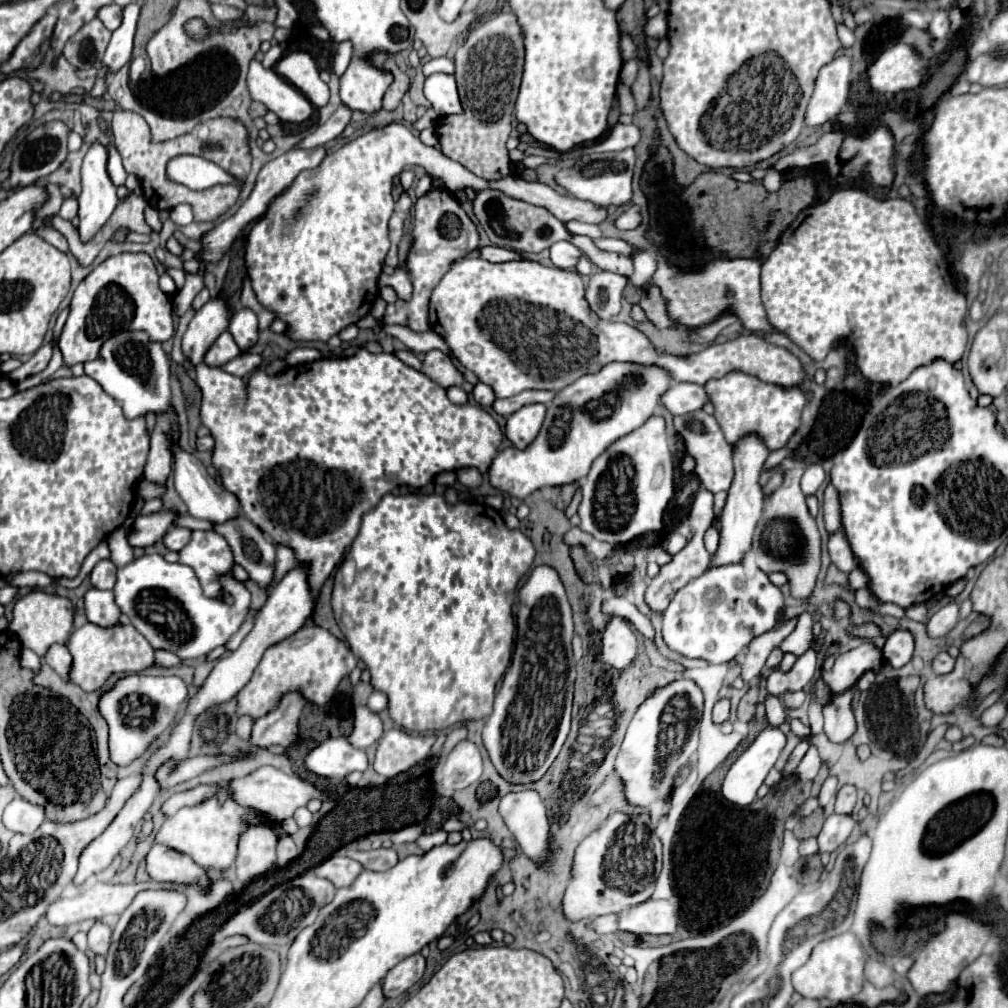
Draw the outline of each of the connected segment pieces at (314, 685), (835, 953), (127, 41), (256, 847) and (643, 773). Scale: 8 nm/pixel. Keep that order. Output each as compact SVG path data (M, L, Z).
M309 622L283 642L267 648L257 672L253 672L249 684L237 694L237 716L251 716L253 720L263 718L277 708L281 698L289 692L299 692L303 700L323 706L331 702L339 682L349 676L357 664L359 662L347 644L335 638L329 630Z
M845 932L839 936L827 938L813 948L809 960L793 972L793 988L803 998L829 998L839 1002L859 994L865 982L863 966L865 966L865 952L861 944L855 940L853 932Z
M129 4L123 10L123 24L113 32L113 38L107 46L107 52L103 56L101 66L107 70L107 74L117 74L125 64L131 62L133 52L133 22L139 18L139 4Z
M253 826L239 840L237 878L251 882L253 878L275 868L277 836L269 826Z
M679 678L655 688L637 708L615 762L617 774L625 782L625 796L631 804L649 806L653 800L671 794L673 778L697 750L701 714L703 692L689 678Z

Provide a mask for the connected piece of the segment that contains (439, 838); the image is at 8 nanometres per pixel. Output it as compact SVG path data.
M433 832L433 834L423 834L423 836L417 840L417 844L427 852L427 850L431 850L431 848L435 848L435 846L445 844L445 840L447 840L447 834L445 834L445 832L441 832L441 834Z

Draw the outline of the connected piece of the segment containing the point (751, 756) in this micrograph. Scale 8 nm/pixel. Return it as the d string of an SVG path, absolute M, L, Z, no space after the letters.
M767 726L765 730L761 730L757 734L757 738L751 742L751 746L731 764L731 768L723 780L723 796L735 806L749 806L755 800L755 794L757 794L759 786L763 784L763 780L767 778L769 770L775 766L785 744L787 744L787 736L781 732L781 728Z

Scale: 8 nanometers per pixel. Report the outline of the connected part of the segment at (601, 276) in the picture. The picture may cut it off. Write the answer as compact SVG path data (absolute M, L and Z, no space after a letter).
M601 270L591 276L585 298L597 316L611 318L621 310L625 286L627 286L627 276Z

